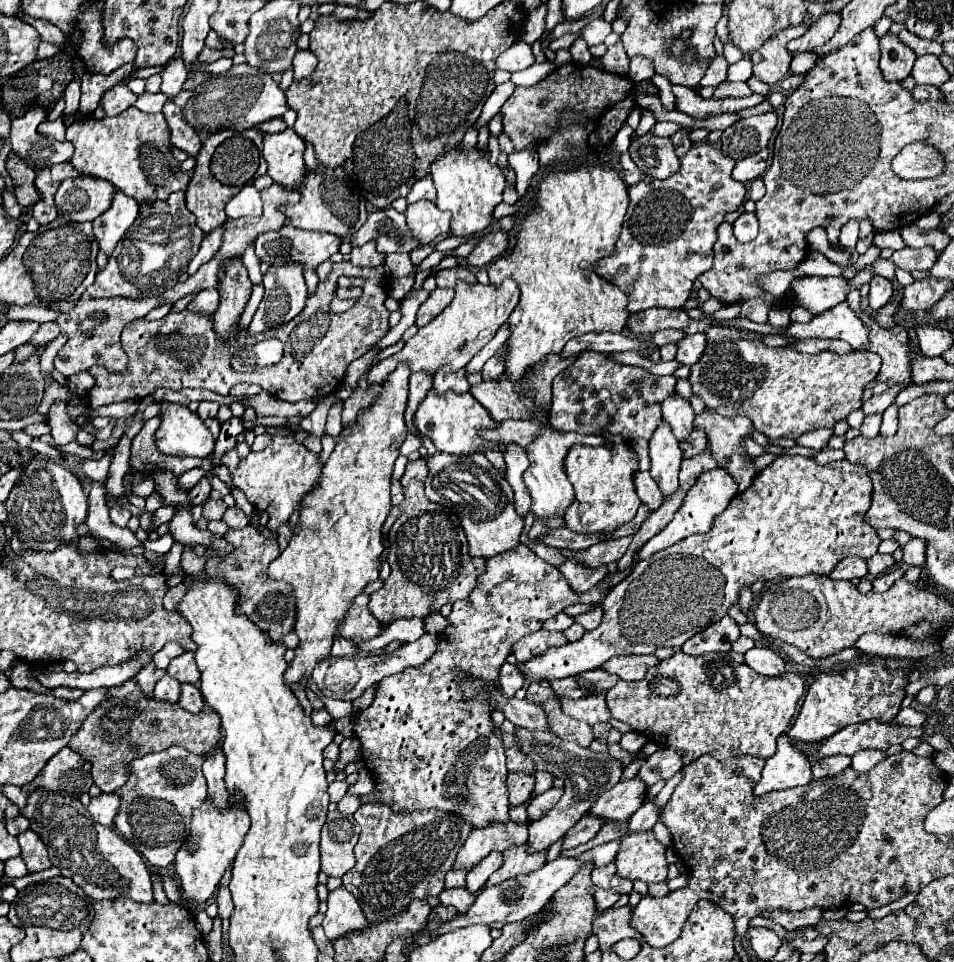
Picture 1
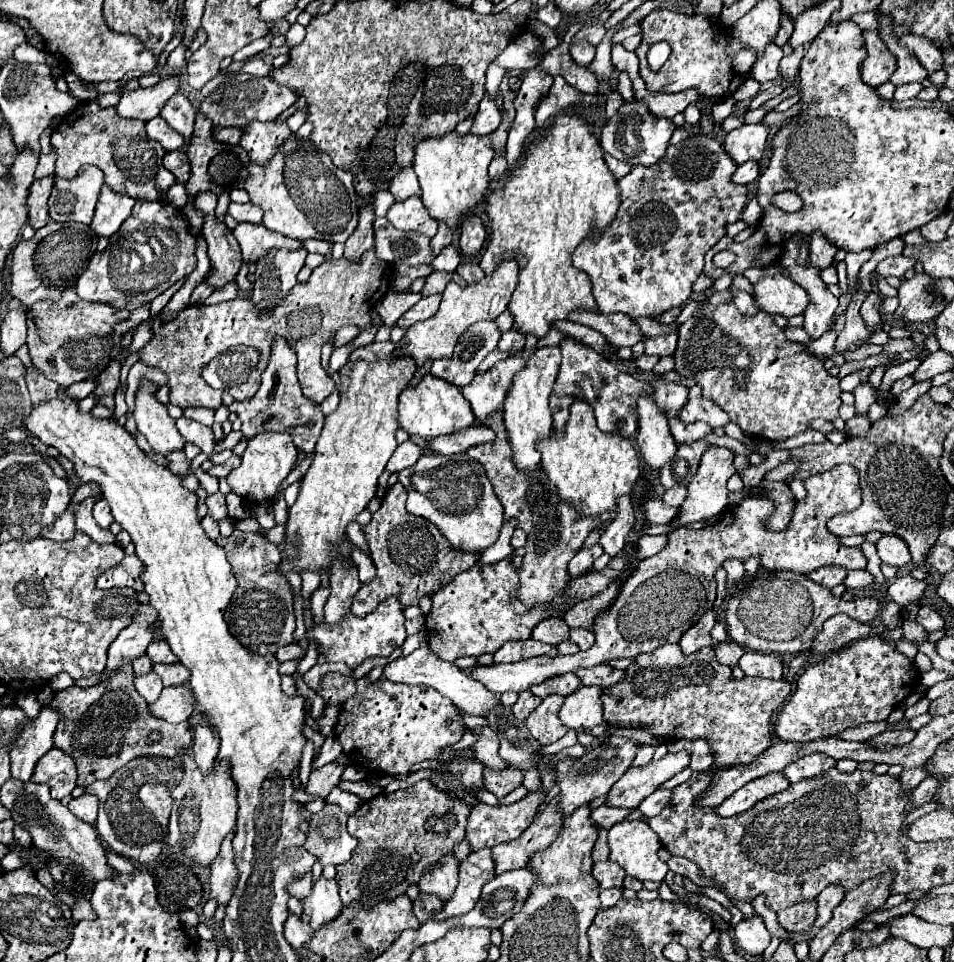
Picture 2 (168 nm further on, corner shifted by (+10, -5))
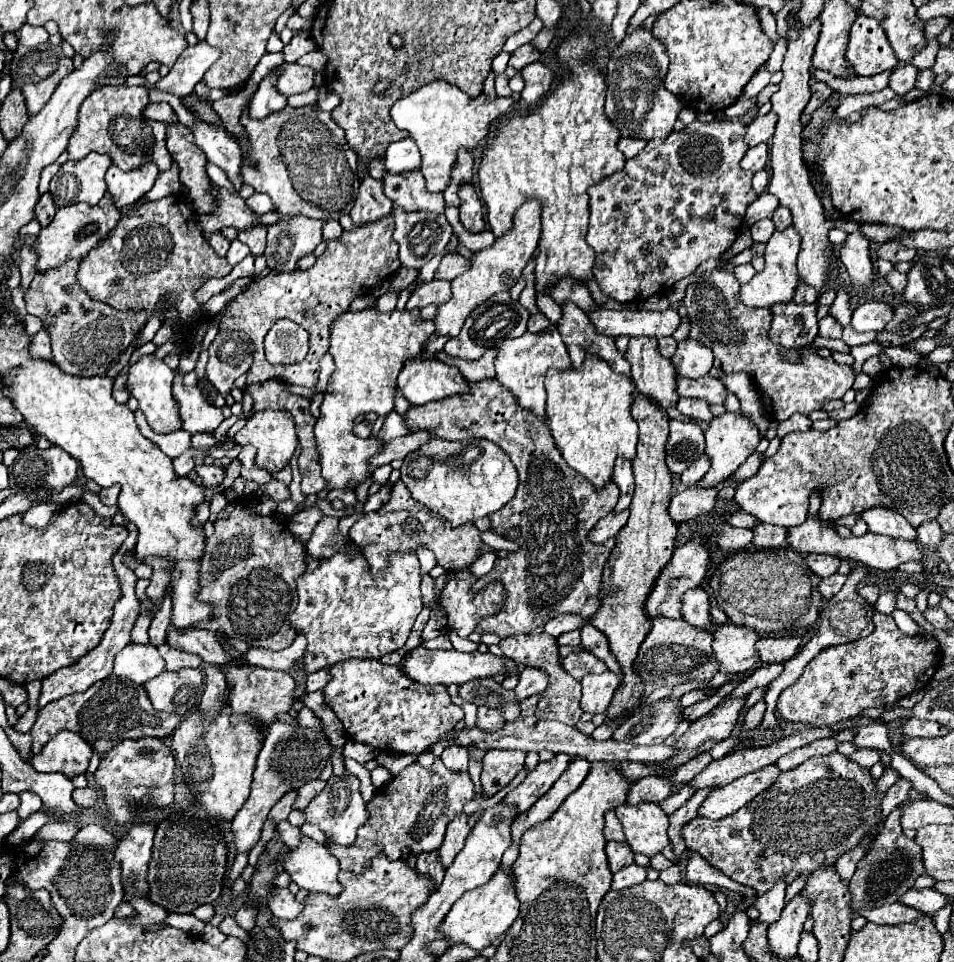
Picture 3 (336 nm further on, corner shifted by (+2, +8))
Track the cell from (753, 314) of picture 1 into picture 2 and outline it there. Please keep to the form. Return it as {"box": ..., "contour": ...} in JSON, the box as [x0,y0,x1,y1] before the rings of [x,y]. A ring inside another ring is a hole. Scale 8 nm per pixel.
{"box":[729,287,757,317],"contour":[[[729,287],[729,291],[731,291],[731,297],[733,297],[733,303],[737,305],[737,309],[739,309],[745,317],[757,313],[757,307],[755,307],[755,303],[753,303],[753,297],[751,297],[747,291],[737,291],[737,289],[731,289],[731,287]]]}

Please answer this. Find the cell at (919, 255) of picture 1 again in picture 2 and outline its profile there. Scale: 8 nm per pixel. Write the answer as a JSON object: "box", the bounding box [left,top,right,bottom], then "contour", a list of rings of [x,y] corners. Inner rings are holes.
{"box":[875,255,915,277],"contour":[[[903,255],[887,257],[887,259],[883,259],[883,261],[877,265],[875,273],[883,275],[883,277],[889,277],[889,275],[903,277],[903,275],[905,275],[905,271],[913,269],[913,265],[915,265],[915,259],[909,259],[909,257],[903,257]]]}

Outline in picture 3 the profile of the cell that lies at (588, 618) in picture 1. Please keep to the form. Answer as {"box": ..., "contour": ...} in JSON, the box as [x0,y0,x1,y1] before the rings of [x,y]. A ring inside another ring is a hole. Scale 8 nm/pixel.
{"box":[581,624,623,687],"contour":[[[591,624],[589,626],[583,626],[581,628],[581,646],[585,648],[585,650],[589,650],[591,654],[595,654],[599,660],[603,660],[605,664],[607,664],[607,668],[613,672],[613,674],[617,674],[620,679],[620,687],[623,672],[621,672],[621,666],[619,666],[619,662],[615,660],[615,658],[611,658],[611,652],[609,652],[609,640],[605,638],[605,634],[601,634],[597,628],[593,628]]]}

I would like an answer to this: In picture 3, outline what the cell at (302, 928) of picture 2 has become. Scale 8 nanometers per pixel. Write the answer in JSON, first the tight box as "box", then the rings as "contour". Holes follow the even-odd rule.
{"box":[269,888,305,920],"contour":[[[277,888],[277,892],[275,892],[273,900],[269,902],[269,906],[271,906],[271,912],[277,918],[283,918],[283,920],[297,918],[297,914],[305,908],[303,902],[297,902],[295,896],[287,888]]]}

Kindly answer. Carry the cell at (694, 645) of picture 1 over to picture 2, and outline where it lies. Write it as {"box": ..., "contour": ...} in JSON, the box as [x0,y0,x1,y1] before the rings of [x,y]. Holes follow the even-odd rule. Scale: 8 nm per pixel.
{"box":[679,609,715,655],"contour":[[[709,609],[709,611],[705,611],[705,613],[699,617],[699,621],[697,621],[695,625],[691,625],[691,627],[685,631],[685,635],[683,635],[681,641],[679,641],[681,649],[689,655],[689,653],[693,653],[693,651],[699,651],[701,647],[711,647],[711,645],[713,645],[713,639],[711,639],[711,635],[709,635],[709,631],[711,631],[713,625],[715,625],[715,611]]]}

